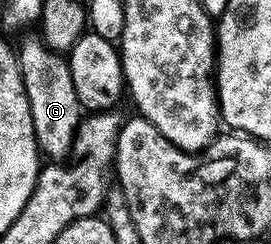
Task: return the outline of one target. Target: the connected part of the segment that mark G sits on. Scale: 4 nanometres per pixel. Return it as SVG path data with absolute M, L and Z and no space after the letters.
M36 36L26 39L16 53L27 101L30 102L36 143L47 159L65 161L71 155L77 126L84 116L67 59L61 53L49 50Z

